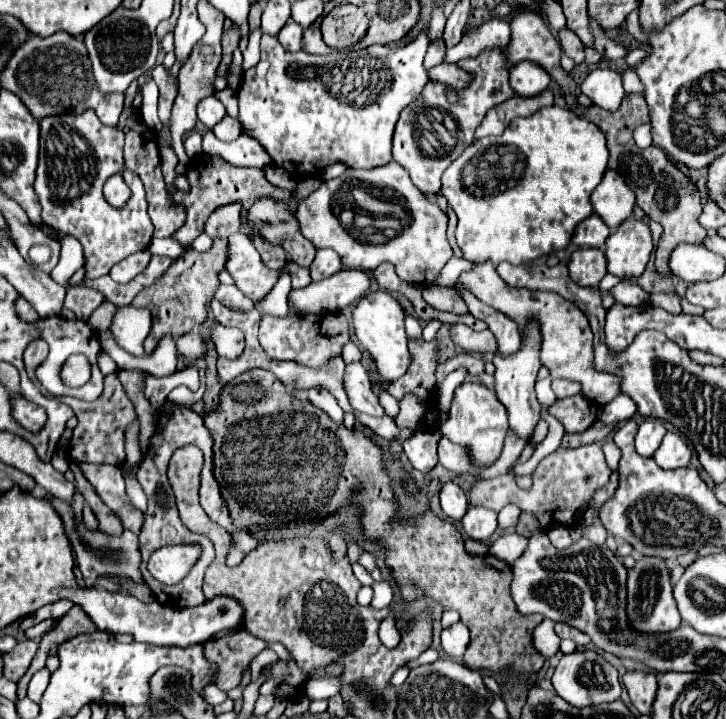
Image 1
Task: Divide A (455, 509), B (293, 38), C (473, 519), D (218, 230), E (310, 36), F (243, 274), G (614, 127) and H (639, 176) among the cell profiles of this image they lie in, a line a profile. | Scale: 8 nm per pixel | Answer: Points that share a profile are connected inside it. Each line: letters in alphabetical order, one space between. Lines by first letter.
A
B
C
D
E
F
G H

